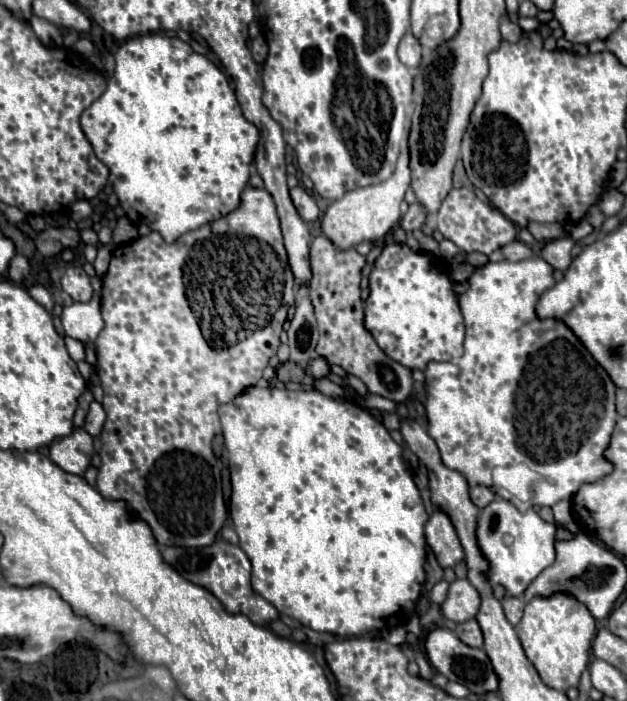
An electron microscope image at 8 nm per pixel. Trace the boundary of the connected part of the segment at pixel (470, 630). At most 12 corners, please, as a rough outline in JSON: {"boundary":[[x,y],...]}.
{"boundary":[[474,618],[456,626],[456,636],[482,648],[482,630]]}

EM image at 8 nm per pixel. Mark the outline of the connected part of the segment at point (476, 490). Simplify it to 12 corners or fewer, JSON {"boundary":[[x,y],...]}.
{"boundary":[[488,486],[470,488],[470,498],[478,508],[488,506],[496,494]]}

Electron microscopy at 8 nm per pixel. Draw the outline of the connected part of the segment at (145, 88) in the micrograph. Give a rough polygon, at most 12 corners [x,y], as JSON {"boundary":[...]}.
{"boundary":[[164,34],[126,40],[82,132],[166,242],[230,214],[258,130]]}

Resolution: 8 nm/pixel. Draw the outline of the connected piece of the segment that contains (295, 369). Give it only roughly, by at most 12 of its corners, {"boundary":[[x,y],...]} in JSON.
{"boundary":[[294,362],[276,368],[280,382],[302,382],[304,370]]}

